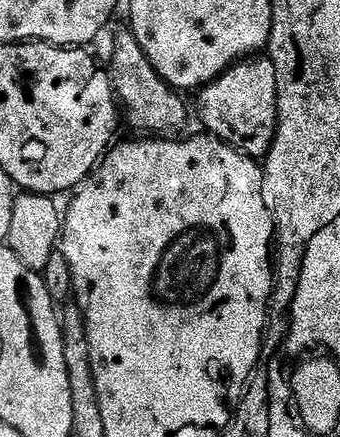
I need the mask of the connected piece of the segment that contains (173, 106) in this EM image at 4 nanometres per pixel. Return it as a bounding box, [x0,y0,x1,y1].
[108,26,188,134]

